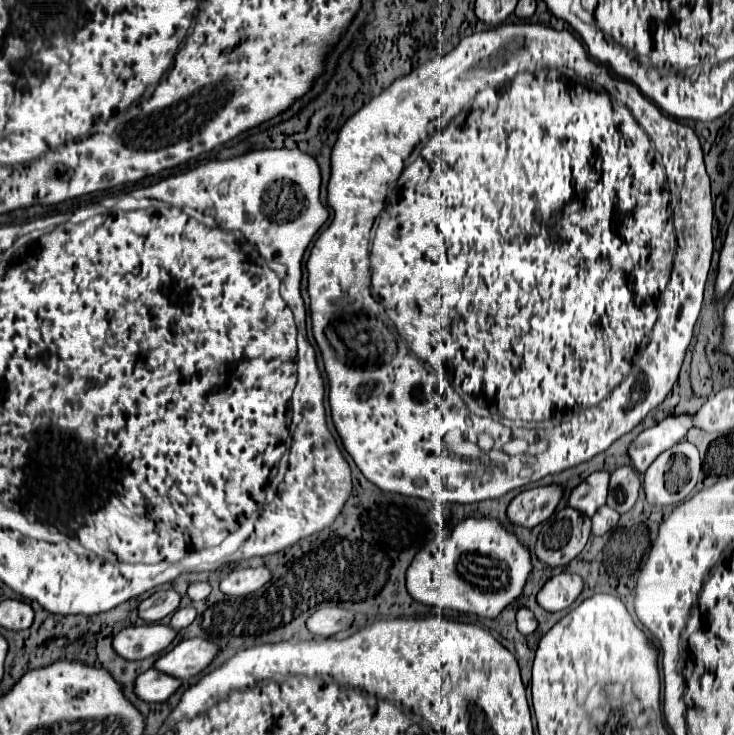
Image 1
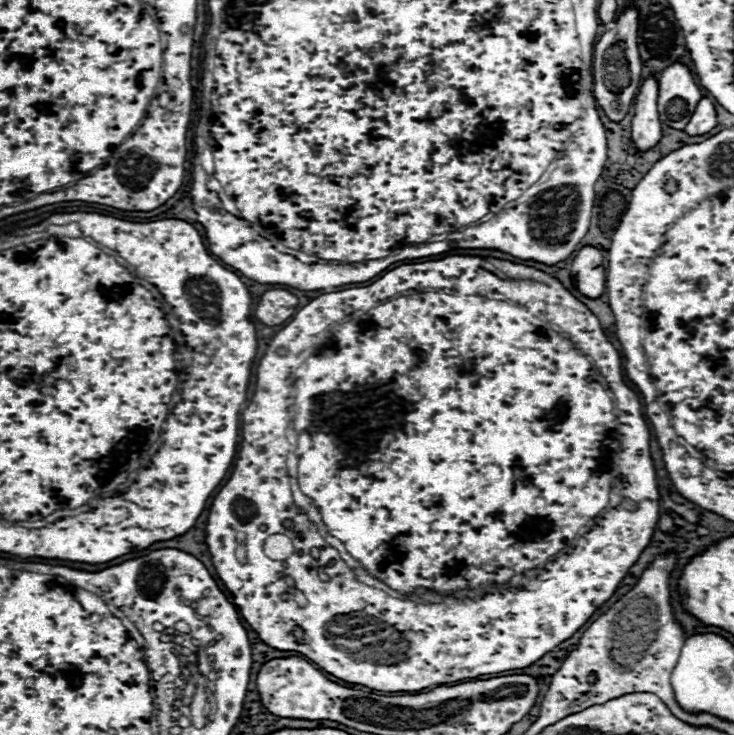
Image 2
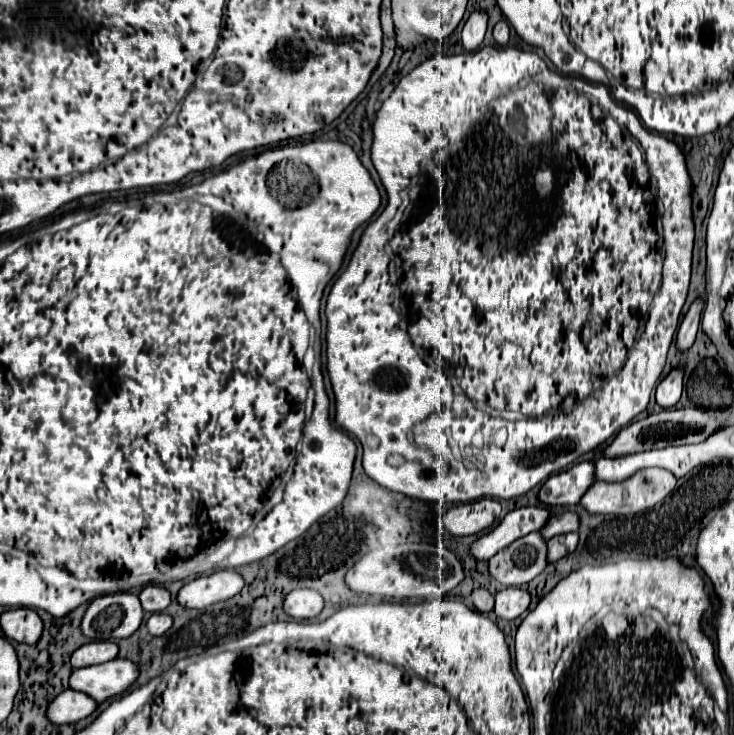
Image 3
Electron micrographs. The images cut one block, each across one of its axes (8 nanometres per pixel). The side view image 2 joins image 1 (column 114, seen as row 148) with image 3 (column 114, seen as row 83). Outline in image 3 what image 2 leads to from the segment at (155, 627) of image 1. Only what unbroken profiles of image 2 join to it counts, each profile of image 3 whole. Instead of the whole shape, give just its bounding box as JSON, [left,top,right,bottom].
[72,642,118,668]

